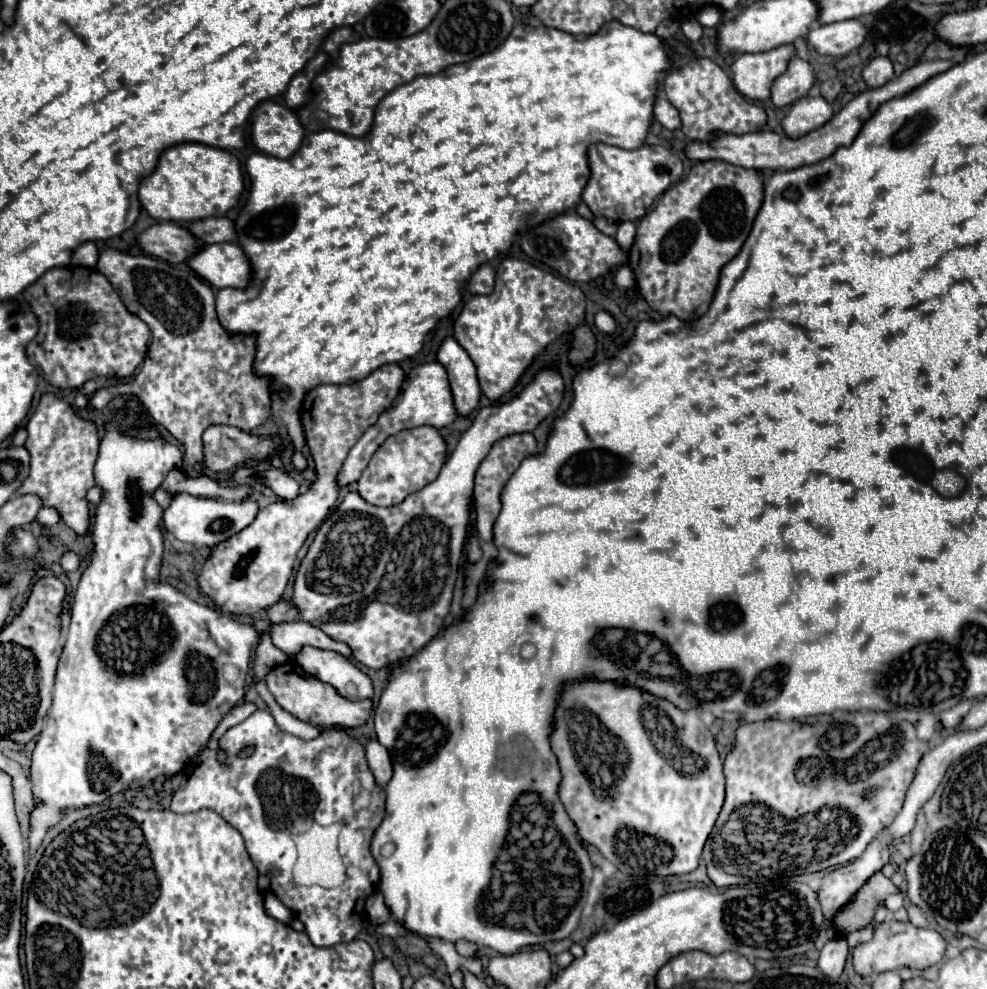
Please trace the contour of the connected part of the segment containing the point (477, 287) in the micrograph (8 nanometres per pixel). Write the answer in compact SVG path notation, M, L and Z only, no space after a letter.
M483 264L481 268L477 268L477 272L473 272L473 276L469 278L467 290L475 296L475 294L489 294L493 292L493 284L495 284L495 272L489 264Z

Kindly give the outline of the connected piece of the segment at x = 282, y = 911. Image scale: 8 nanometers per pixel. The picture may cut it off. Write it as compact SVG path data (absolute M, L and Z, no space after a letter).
M273 892L265 894L265 910L269 912L269 916L273 916L275 920L281 920L283 924L289 924L293 918L293 912Z

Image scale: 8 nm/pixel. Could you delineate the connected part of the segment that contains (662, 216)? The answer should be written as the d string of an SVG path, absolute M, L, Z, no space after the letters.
M701 162L701 164L693 166L691 172L689 172L683 180L679 180L679 182L673 184L669 190L665 190L665 194L659 198L657 206L655 206L651 212L647 212L647 216L645 216L645 218L639 222L639 226L637 226L637 238L635 238L635 244L633 244L631 252L629 252L629 266L631 266L631 270L635 272L637 290L639 290L639 294L643 296L643 300L645 300L655 312L659 312L661 316L669 316L669 314L671 314L671 316L677 316L677 318L683 320L683 322L695 322L695 320L699 320L699 318L707 312L707 308L709 308L709 304L711 304L713 292L715 292L717 282L719 282L719 272L721 272L721 268L741 250L741 246L743 246L743 242L745 242L745 238L747 238L747 234L749 234L749 230L751 230L751 224L753 224L753 220L755 220L755 216L757 216L757 212L759 212L759 208L761 208L761 202L763 202L763 180L761 180L761 176L759 176L757 170L747 170L747 168L739 168L739 166L723 164L723 162Z

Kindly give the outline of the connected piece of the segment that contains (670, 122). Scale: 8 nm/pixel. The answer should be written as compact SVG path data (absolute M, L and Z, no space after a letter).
M659 96L655 102L655 120L665 126L667 130L679 130L681 128L681 118L677 108L673 108L673 104L669 104L669 100L665 100L665 96Z

